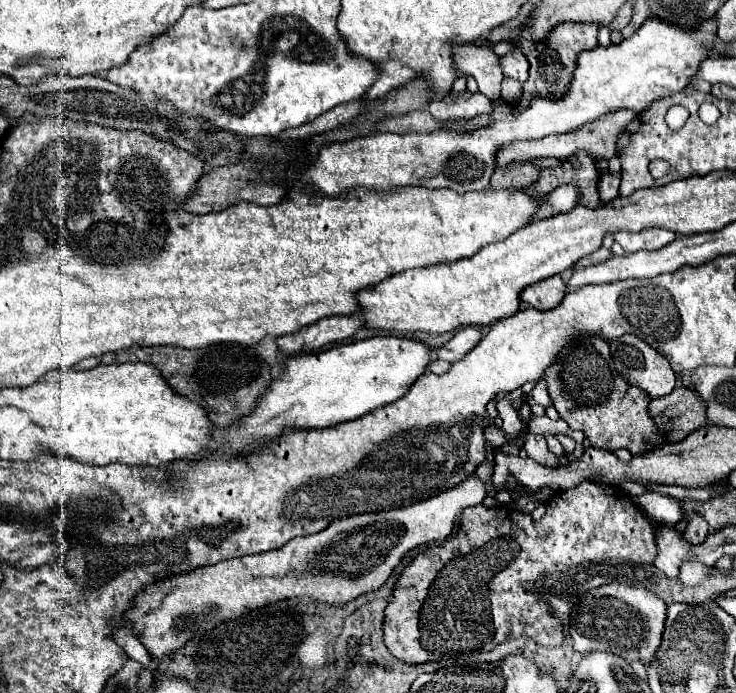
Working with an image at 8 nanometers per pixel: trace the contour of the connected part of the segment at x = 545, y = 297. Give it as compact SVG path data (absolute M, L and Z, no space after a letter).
M551 276L551 278L545 278L545 280L533 284L533 286L527 286L521 292L521 300L531 304L537 310L551 310L563 300L565 290L567 288L565 288L561 276Z

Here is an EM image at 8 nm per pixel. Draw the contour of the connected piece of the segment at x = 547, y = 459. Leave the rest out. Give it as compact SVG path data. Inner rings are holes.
M527 432L523 440L525 440L523 448L527 450L529 458L533 458L535 462L539 462L543 466L551 466L551 468L559 466L559 456L549 450L549 446L547 446L547 442L545 442L545 438L541 434Z

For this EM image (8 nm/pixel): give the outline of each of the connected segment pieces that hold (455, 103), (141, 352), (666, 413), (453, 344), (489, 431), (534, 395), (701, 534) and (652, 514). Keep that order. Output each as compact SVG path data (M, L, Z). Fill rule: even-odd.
M449 92L443 100L431 102L429 112L435 120L469 120L479 114L489 114L493 110L493 104L483 94L471 94L471 92Z
M235 342L229 344L211 344L197 350L177 348L177 346L135 346L115 354L117 362L145 362L159 368L165 382L173 388L175 394L199 404L213 428L231 426L241 416L249 414L255 408L255 400L265 392L271 382L269 364L255 352L251 346L241 346Z
M677 386L669 396L653 398L649 402L649 410L655 414L659 426L667 428L671 422L671 440L681 440L693 430L707 426L707 404L687 386Z
M465 326L465 328L457 330L457 334L437 350L437 358L453 364L453 362L461 360L473 346L477 346L479 340L481 340L481 332L473 326Z
M494 424L485 429L484 436L486 442L494 448L500 448L507 442L503 431Z
M539 380L537 386L527 394L527 404L533 406L533 404L541 404L541 406L551 406L551 400L547 396L547 388L545 388L545 382Z
M693 512L689 518L687 518L687 526L685 526L685 540L691 542L691 544L701 544L709 534L709 526L705 522L705 518L699 514L699 512Z
M645 492L643 496L637 496L637 504L643 508L643 512L655 522L655 524L667 524L667 526L677 526L683 520L683 508L681 504L665 496L661 492Z

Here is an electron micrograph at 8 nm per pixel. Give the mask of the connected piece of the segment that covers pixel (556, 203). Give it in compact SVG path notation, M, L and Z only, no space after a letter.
M563 184L551 194L547 194L547 204L541 206L541 210L537 212L537 218L549 218L559 212L569 212L575 208L577 198L579 198L579 188L571 184Z

